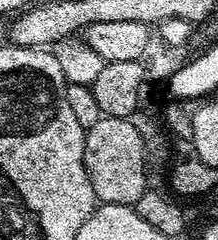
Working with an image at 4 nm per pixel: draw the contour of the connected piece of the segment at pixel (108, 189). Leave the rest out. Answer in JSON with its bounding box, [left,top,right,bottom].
[84,117,148,207]

